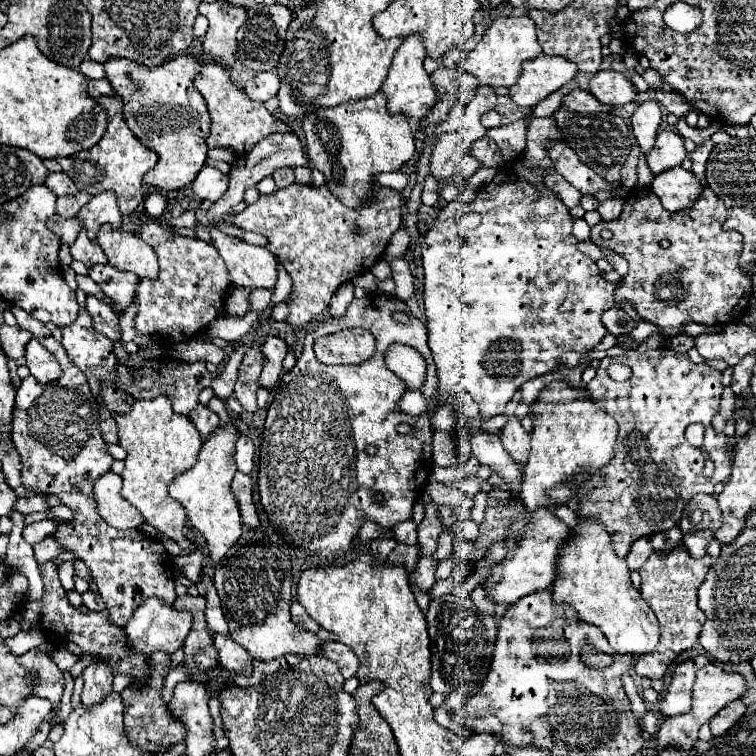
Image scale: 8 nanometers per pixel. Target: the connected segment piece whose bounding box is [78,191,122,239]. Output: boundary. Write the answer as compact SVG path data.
M98 193L94 195L88 205L84 205L84 209L80 209L78 217L84 221L86 229L88 229L88 237L94 239L100 225L104 223L112 223L116 229L122 225L122 213L116 205L116 193Z

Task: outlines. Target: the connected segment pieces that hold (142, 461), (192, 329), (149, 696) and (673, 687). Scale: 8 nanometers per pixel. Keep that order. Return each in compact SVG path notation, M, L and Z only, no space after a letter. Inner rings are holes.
M166 397L134 401L130 413L114 413L114 419L118 423L120 445L128 451L122 473L122 495L134 507L138 507L146 523L176 541L182 549L192 549L192 541L184 535L188 529L188 515L178 501L168 497L168 485L196 463L198 451L202 447L200 433L196 433L196 427L188 415L174 413L172 403Z
M156 223L144 225L138 237L154 247L160 263L160 275L158 279L142 279L136 289L136 329L142 335L170 337L176 343L202 333L222 313L222 299L234 287L228 277L228 269L224 269L222 257L210 243L192 237L168 235L168 231Z
M156 651L154 655L150 655L152 661L152 675L148 683L142 685L130 685L128 689L122 691L122 699L124 699L124 727L126 727L126 735L130 737L130 741L134 745L140 745L146 751L168 751L170 745L184 741L184 725L180 725L180 721L172 719L168 713L168 703L162 699L162 687L164 687L164 679L170 671L170 663L172 663L172 655L170 653L160 653Z
M686 659L682 661L674 673L672 673L672 683L666 689L658 711L664 717L674 717L674 715L682 715L688 713L688 709L692 709L692 685L696 679L696 663L694 659Z

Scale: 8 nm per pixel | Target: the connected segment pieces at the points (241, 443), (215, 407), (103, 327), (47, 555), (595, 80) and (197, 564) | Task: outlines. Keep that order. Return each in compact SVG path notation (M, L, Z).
M240 435L236 441L236 465L238 471L252 473L254 467L254 445L246 435Z
M213 397L209 403L208 403L208 407L214 411L215 413L218 414L219 418L220 418L220 426L225 426L228 425L228 423L231 422L229 416L228 416L228 412L226 410L225 404L222 400L220 400L217 397Z
M88 297L86 303L86 311L92 315L94 319L94 329L106 337L110 337L114 343L120 341L122 337L122 329L120 329L120 315L112 313L112 309L100 301L96 301L96 297Z
M48 535L44 537L40 543L34 545L34 553L36 553L36 561L38 563L46 563L46 561L54 561L58 559L66 549L60 549L60 543L56 541L56 537Z
M598 71L590 79L590 89L588 89L598 101L606 105L626 105L636 101L638 89L636 85L624 75L616 71Z
M195 550L192 552L192 555L178 555L178 557L174 557L174 567L176 567L176 569L182 569L182 573L184 573L190 581L198 583L202 573L203 558L204 555L200 550Z

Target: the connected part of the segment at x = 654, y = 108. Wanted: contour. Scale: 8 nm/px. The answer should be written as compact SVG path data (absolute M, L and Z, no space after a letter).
M646 101L640 103L638 109L632 115L632 129L634 137L642 149L642 155L646 157L652 151L652 145L658 135L658 125L660 125L660 105L656 101Z

